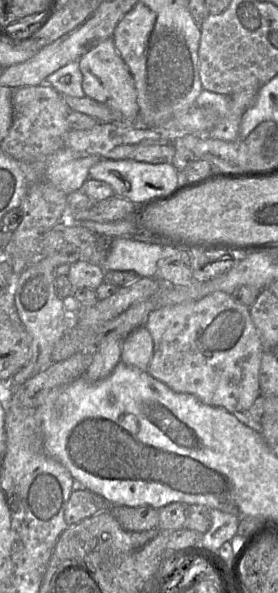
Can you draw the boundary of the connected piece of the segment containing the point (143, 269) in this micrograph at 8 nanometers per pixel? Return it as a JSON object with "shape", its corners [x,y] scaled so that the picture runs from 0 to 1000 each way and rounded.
{"shape":[[[500,401],[406,403],[385,435],[363,450],[374,457],[475,457],[507,467],[561,467],[565,442],[594,433],[586,415]]]}

